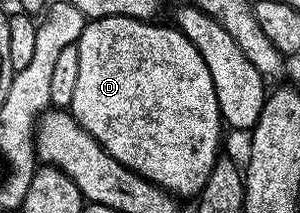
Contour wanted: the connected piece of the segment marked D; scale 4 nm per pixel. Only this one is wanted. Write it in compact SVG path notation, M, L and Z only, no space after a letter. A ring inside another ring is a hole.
M109 16L99 20L90 20L80 34L77 45L80 54L80 75L76 82L76 94L72 94L72 102L68 109L70 115L78 121L78 125L85 132L92 134L92 138L105 152L112 154L112 158L116 158L116 162L128 166L136 174L140 174L145 180L150 180L156 186L173 192L175 197L197 197L204 182L208 182L208 174L212 174L212 166L219 158L218 139L221 138L222 132L224 133L224 121L216 102L212 74L208 74L208 66L204 66L204 58L200 58L200 50L196 50L196 46L192 46L192 42L188 42L186 35L178 31L177 27L165 28L162 22L137 20L127 16Z

